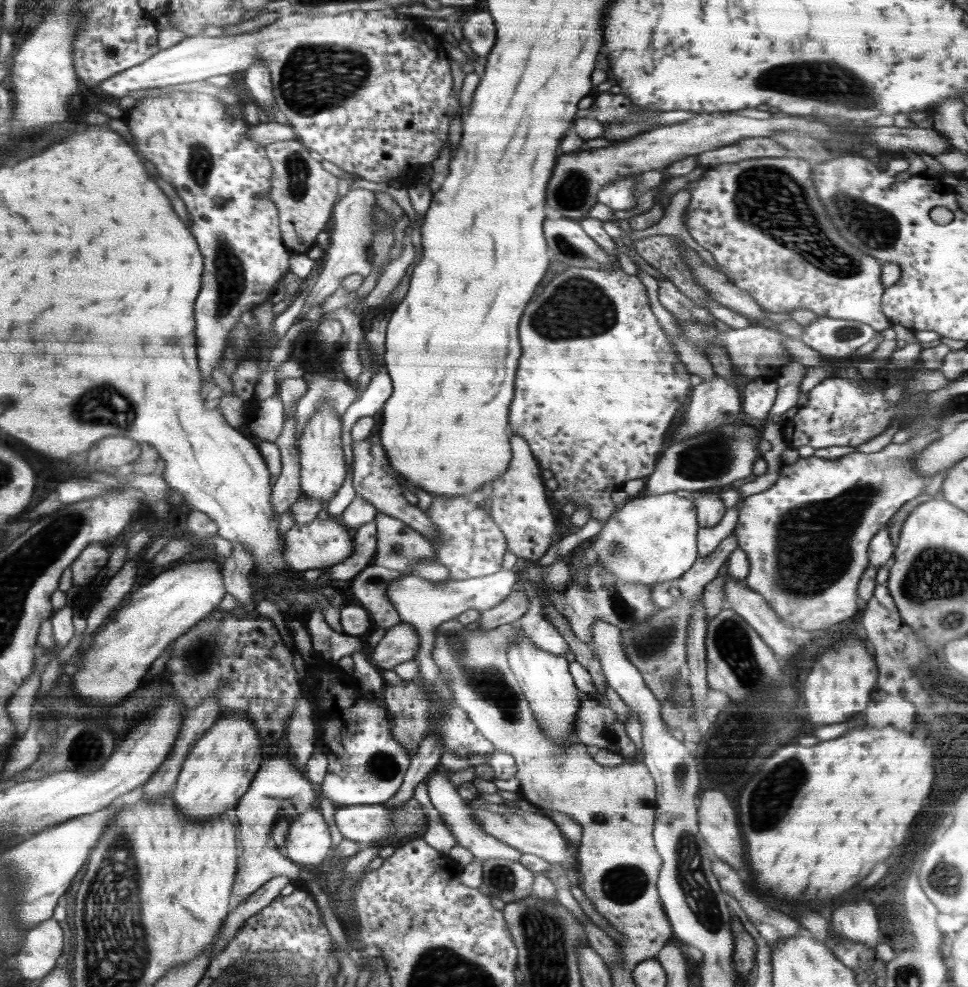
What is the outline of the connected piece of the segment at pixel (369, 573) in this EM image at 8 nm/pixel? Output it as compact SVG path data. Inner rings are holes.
M370 565L360 571L349 584L360 604L369 612L369 616L376 628L380 627L388 630L401 623L399 613L395 609L394 603L390 601L388 593L391 586L404 575L398 570L390 570L390 568L384 566Z

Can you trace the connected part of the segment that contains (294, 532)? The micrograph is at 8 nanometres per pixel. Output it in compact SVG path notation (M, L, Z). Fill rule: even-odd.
M329 516L322 520L316 517L306 525L295 525L285 533L285 549L283 557L292 571L306 571L314 568L333 565L345 559L353 549L353 534L341 520Z

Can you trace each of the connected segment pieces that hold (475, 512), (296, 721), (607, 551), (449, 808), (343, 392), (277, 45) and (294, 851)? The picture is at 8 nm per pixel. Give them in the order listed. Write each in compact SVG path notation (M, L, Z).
M465 494L451 498L434 495L426 514L437 528L437 536L428 541L433 544L439 562L448 567L451 579L480 578L500 570L502 556L506 554L507 537L502 536L495 519L482 507L478 507L478 504L469 500Z
M300 694L296 707L287 726L286 738L290 743L290 752L295 754L297 764L305 772L310 756L314 754L314 746L318 733L314 730L313 712L306 696Z
M674 492L646 498L630 497L604 524L588 545L588 562L600 561L622 584L656 584L676 580L691 569L696 560L698 523L693 500Z
M434 773L425 783L426 786L428 786L430 804L438 810L445 825L455 836L457 844L467 848L468 851L470 851L475 858L480 859L480 861L491 859L506 859L513 862L520 861L520 857L523 854L520 850L516 850L517 848L508 846L507 844L500 842L497 838L490 836L488 833L484 833L482 827L476 825L476 821L474 821L474 810L470 808L466 800L462 799L458 789L454 787L454 784L452 784L449 779L440 773Z
M318 372L308 373L308 387L306 394L297 402L295 408L296 417L296 441L300 441L303 428L313 417L311 414L317 410L317 406L323 400L334 402L336 414L344 414L346 409L360 396L358 386L354 382L345 380L328 379Z
M393 8L368 12L354 10L314 18L293 12L250 33L225 34L216 38L204 34L186 36L176 45L160 49L142 64L107 78L97 87L102 89L96 90L100 90L100 94L116 92L116 96L126 96L130 91L198 82L222 74L233 75L262 61L271 72L276 110L286 116L297 140L304 146L360 179L370 182L396 180L410 186L418 175L415 177L408 172L418 172L438 158L440 148L448 140L450 122L462 115L458 93L452 88L450 64L441 36L430 34L430 42L426 42L420 21L416 17L412 20L412 17L396 14Z
M308 810L291 822L282 850L291 862L320 864L330 852L330 832L318 810Z

